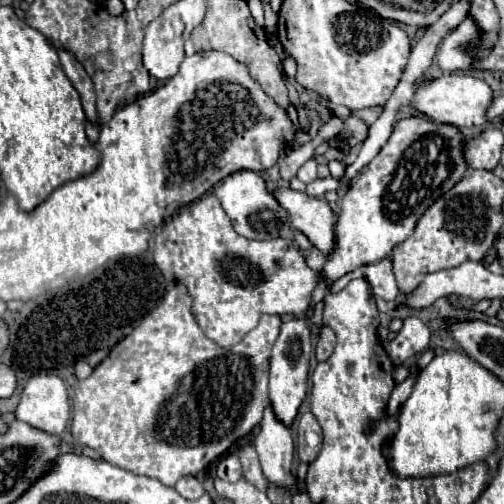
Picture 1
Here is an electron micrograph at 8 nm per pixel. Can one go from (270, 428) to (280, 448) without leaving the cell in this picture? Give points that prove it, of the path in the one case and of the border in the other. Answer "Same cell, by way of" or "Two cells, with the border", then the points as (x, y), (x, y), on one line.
Same cell, by way of (278, 437)

